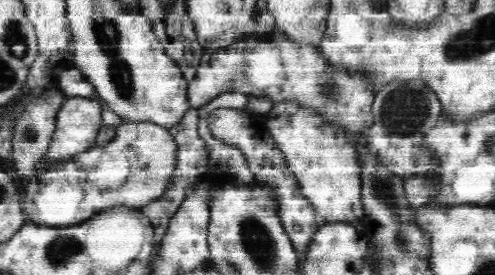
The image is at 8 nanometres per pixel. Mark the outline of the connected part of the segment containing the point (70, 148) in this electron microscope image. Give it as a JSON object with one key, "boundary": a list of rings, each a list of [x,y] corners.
{"boundary":[[[68,97],[56,116],[55,132],[51,144],[48,145],[47,152],[44,153],[42,162],[47,162],[47,168],[51,164],[61,164],[71,160],[79,152],[85,152],[85,150],[94,146],[98,132],[102,130],[103,126],[102,112],[96,100]]]}

